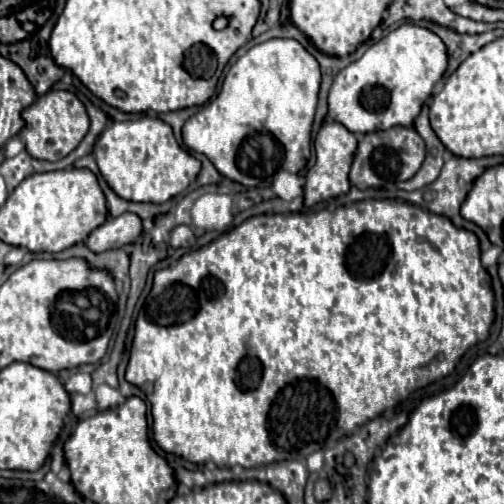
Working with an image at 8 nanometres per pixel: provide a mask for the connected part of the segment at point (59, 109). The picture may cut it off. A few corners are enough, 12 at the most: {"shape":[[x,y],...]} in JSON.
{"shape":[[48,90],[18,136],[32,158],[68,156],[90,128],[84,104]]}

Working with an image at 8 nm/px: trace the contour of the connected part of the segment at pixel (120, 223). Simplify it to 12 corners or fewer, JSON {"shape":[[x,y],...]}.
{"shape":[[124,212],[108,218],[86,240],[92,252],[122,248],[142,232],[142,220]]}

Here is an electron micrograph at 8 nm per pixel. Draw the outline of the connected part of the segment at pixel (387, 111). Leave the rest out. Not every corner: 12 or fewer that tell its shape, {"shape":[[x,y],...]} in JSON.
{"shape":[[402,24],[338,72],[328,116],[354,134],[412,126],[446,44]]}

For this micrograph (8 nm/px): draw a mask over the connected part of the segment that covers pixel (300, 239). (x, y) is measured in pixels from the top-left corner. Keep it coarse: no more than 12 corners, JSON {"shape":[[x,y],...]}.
{"shape":[[260,214],[158,270],[154,442],[306,460],[494,322],[474,232]]}

